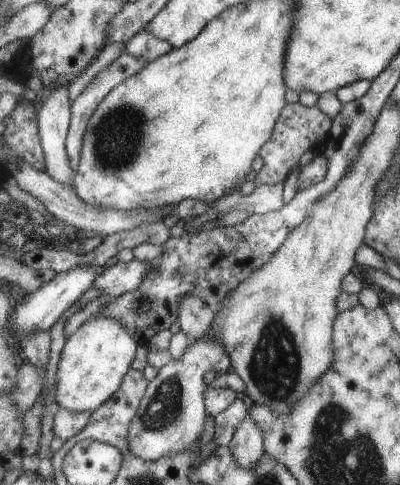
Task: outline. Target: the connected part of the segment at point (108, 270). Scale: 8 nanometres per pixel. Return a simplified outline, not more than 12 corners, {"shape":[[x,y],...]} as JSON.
{"shape":[[136,259],[113,261],[93,285],[117,298],[137,289],[153,269]]}

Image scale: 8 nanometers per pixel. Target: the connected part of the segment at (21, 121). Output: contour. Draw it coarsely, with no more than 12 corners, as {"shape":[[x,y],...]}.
{"shape":[[19,102],[3,122],[17,156],[46,170],[35,104]]}

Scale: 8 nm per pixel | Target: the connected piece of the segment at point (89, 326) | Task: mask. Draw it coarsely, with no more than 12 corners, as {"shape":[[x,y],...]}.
{"shape":[[98,312],[69,338],[60,409],[99,409],[123,384],[138,342]]}

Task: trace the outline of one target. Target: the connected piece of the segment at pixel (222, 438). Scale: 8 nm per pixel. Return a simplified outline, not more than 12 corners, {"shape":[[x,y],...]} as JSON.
{"shape":[[240,395],[214,417],[213,440],[229,445],[248,414],[249,402]]}

